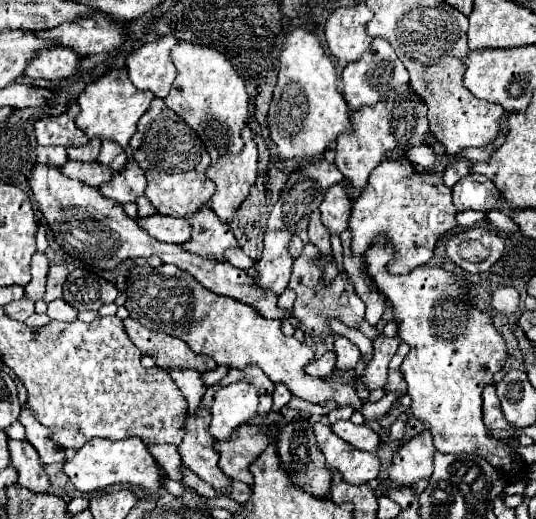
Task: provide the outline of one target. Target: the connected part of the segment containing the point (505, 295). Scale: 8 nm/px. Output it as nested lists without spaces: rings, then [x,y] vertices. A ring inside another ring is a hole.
[[[500,287],[496,289],[496,293],[492,295],[490,307],[504,313],[506,317],[514,315],[518,311],[518,291],[514,287]]]

